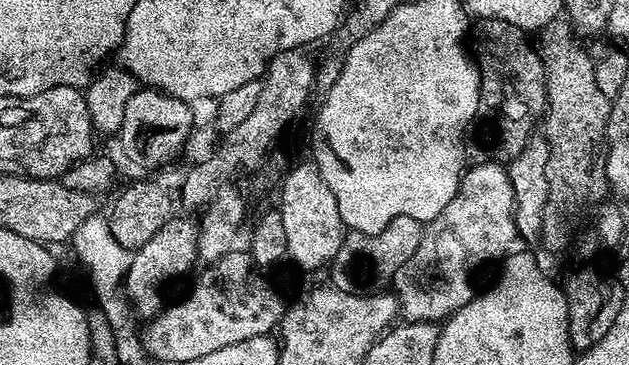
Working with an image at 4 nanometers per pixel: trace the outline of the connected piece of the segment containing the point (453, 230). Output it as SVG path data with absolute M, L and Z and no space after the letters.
M492 160L478 163L462 173L451 204L422 229L419 246L409 261L396 267L393 282L402 319L437 322L463 308L475 297L473 277L477 269L504 259L514 249L513 241L518 241L508 169Z

